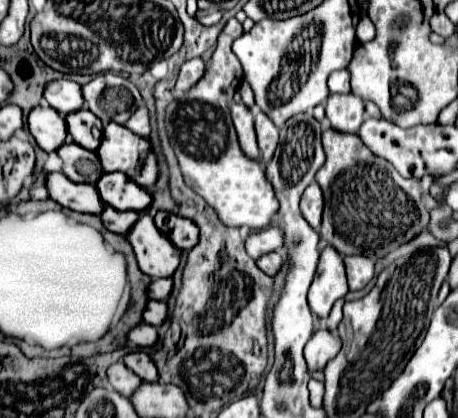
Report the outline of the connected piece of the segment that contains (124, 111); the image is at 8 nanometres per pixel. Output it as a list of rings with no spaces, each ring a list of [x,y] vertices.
[[[98,73],[82,87],[88,109],[100,117],[104,125],[110,121],[126,123],[142,103],[140,91],[124,77],[114,73]]]

